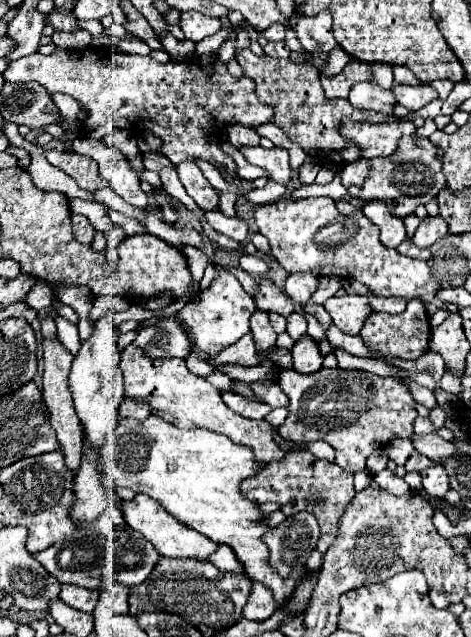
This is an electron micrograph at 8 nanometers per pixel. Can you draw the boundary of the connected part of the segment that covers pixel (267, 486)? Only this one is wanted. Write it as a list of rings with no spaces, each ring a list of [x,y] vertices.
[[[289,452],[285,460],[281,462],[269,462],[257,476],[251,476],[249,480],[245,480],[245,484],[241,484],[241,492],[245,492],[245,496],[249,496],[249,500],[253,500],[255,504],[259,502],[279,504],[285,516],[291,516],[299,510],[307,510],[315,514],[321,526],[321,540],[319,540],[321,548],[319,550],[323,554],[337,538],[341,514],[345,512],[347,504],[355,496],[353,474],[341,470],[335,462],[313,456],[311,452]]]

